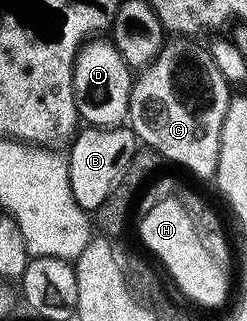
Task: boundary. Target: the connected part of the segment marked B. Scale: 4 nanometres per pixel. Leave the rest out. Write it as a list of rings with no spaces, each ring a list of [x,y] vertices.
[[[128,126],[117,128],[83,127],[75,135],[68,148],[68,182],[72,186],[72,198],[88,214],[93,213],[112,194],[118,179],[124,174],[132,154],[140,147],[140,141]]]

